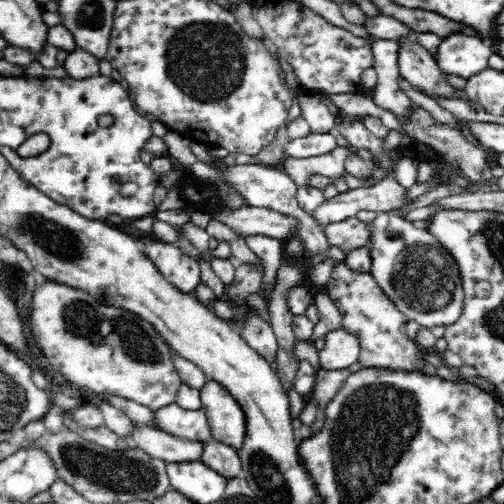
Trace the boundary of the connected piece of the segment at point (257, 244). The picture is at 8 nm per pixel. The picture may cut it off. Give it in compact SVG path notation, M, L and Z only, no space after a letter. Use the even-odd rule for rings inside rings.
M251 234L243 237L252 252L264 261L264 268L267 270L267 278L262 280L261 289L271 287L275 281L274 277L279 267L280 261L284 257L283 243L279 239L266 236L264 234Z

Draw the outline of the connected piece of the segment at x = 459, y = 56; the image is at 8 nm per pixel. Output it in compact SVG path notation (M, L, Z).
M464 33L452 34L444 38L435 57L438 67L445 73L459 75L464 79L474 76L488 68L488 58L492 54L490 44L483 37L468 36Z

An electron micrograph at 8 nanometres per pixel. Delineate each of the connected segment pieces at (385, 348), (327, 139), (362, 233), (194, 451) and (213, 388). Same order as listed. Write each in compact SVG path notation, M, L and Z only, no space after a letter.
M337 262L335 271L324 287L327 295L344 315L345 331L360 339L359 362L363 367L382 367L401 371L420 371L422 362L416 356L422 347L405 334L409 319L386 296L372 275L352 272L344 262Z
M311 132L308 136L289 139L284 144L284 158L311 157L330 154L338 148L338 138L334 132Z
M356 216L344 220L340 225L326 232L331 246L336 246L345 255L350 254L352 250L366 246L368 234L367 224Z
M138 424L130 441L151 457L167 463L198 462L204 454L205 441L182 439L146 425Z
M211 379L200 390L200 396L211 432L210 440L240 450L246 440L248 419L236 397L219 382Z

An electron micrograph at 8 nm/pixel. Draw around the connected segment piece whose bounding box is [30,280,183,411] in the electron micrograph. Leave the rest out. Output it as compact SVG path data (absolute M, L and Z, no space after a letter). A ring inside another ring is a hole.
M47 280L41 289L33 294L31 322L34 328L32 332L30 331L32 342L36 342L34 340L36 337L44 350L43 352L40 349L43 356L45 354L49 358L49 360L46 358L46 361L78 386L89 388L97 393L112 393L154 411L176 403L176 394L183 382L174 365L173 348L156 331L151 322L144 320L139 314L100 304L83 290Z

